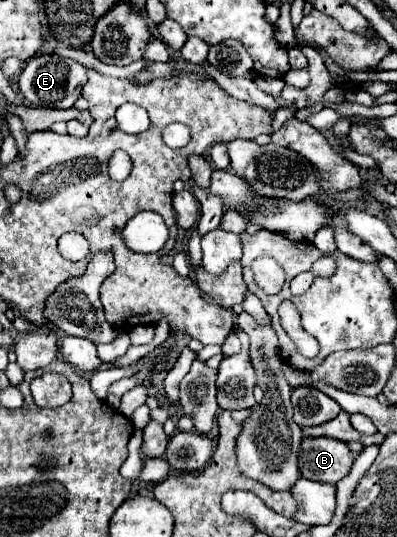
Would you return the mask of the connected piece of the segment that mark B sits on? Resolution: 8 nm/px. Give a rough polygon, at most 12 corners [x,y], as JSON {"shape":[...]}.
{"shape":[[303,439],[299,471],[311,481],[337,483],[351,471],[343,441]]}

